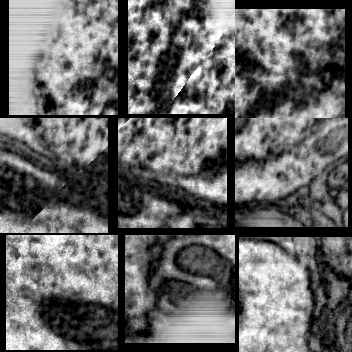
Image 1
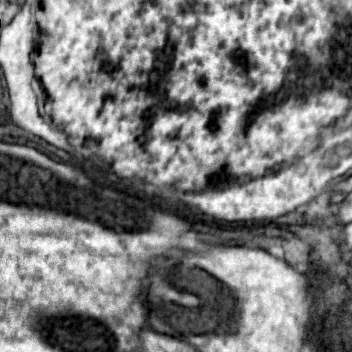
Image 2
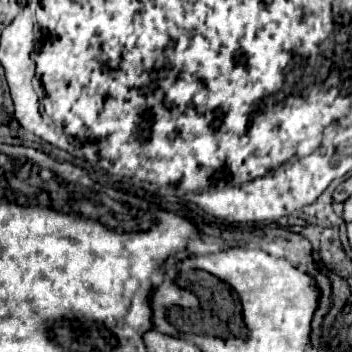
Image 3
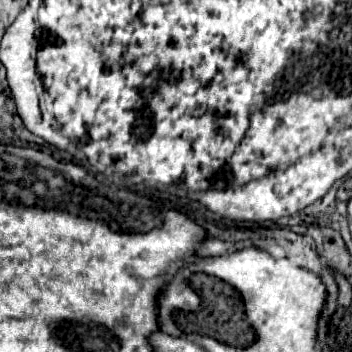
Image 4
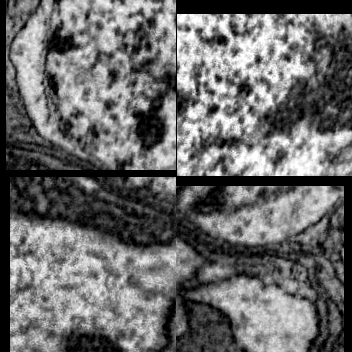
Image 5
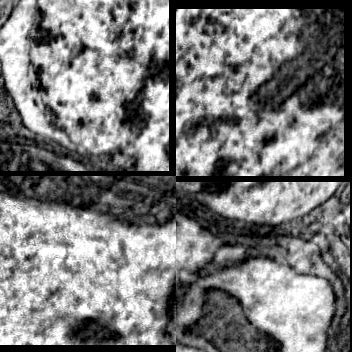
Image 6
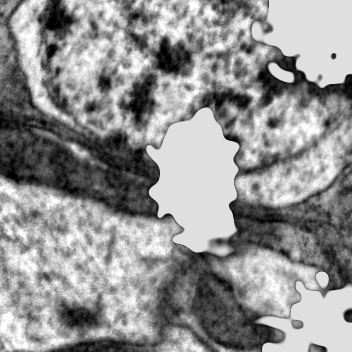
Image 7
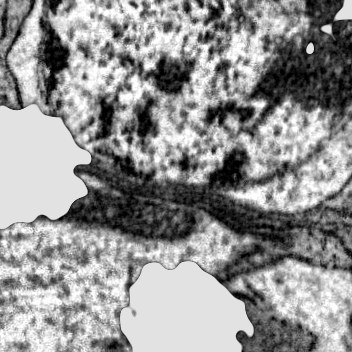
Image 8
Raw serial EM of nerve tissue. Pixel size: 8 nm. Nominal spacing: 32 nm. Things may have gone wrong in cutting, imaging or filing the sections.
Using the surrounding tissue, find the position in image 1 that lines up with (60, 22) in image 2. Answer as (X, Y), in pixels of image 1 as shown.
(62, 28)

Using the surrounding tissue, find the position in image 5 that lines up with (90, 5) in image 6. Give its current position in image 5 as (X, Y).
(108, 15)

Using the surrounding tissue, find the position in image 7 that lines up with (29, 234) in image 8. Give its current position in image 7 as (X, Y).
(14, 196)

